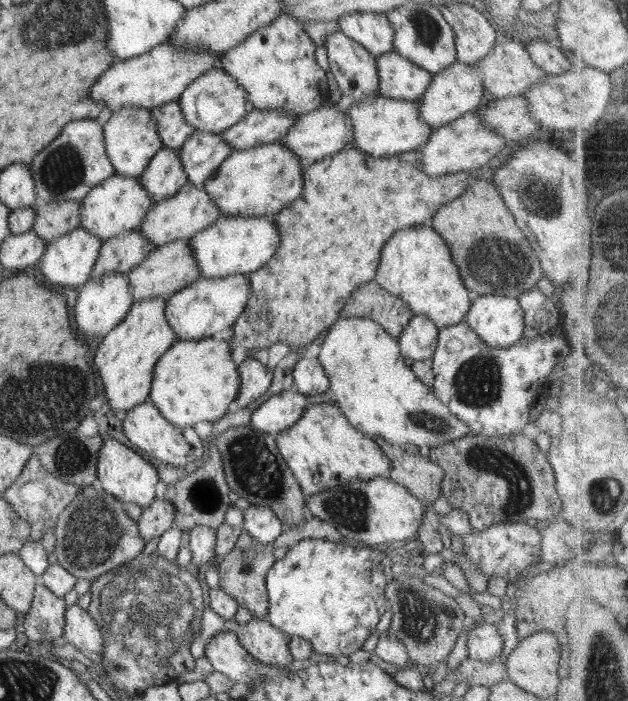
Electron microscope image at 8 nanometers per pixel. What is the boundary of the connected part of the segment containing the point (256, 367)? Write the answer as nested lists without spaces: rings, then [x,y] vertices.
[[[252,357],[244,360],[237,368],[241,383],[235,399],[238,408],[262,401],[263,395],[270,389],[273,370]]]

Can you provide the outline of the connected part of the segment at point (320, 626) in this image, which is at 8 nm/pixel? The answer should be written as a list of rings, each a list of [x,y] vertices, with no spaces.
[[[322,538],[298,541],[268,570],[266,588],[269,605],[266,618],[276,630],[288,634],[289,638],[298,636],[308,640],[316,654],[349,656],[362,648],[380,622],[380,616],[387,611],[384,590],[394,579],[391,569],[394,561],[392,555],[382,556],[382,550],[376,550],[376,547],[356,545],[350,541],[332,542]]]

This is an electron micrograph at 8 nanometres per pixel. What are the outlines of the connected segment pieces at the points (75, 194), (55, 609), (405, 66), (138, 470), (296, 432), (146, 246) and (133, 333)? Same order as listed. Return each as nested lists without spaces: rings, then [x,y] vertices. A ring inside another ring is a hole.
[[[78,119],[63,127],[60,135],[44,147],[30,163],[30,172],[38,202],[81,201],[96,185],[114,175],[116,170],[106,156],[103,127],[95,119]]]
[[[36,584],[33,602],[22,624],[29,640],[52,643],[64,635],[66,608],[64,598],[55,596],[44,584]]]
[[[394,50],[377,55],[376,68],[380,80],[376,94],[396,100],[419,99],[433,76]]]
[[[114,438],[107,439],[98,454],[97,478],[104,492],[124,504],[136,504],[140,508],[148,508],[156,498],[156,484],[159,476],[156,468],[152,467],[140,454]]]
[[[336,400],[310,404],[300,420],[279,432],[275,441],[305,498],[352,480],[388,476],[393,468],[375,439],[350,424]]]
[[[139,229],[124,231],[102,243],[100,255],[96,259],[90,277],[102,278],[110,272],[122,272],[122,274],[130,272],[144,261],[146,255],[154,248],[156,246],[148,242]]]
[[[158,296],[133,302],[125,320],[105,336],[94,354],[96,372],[114,412],[128,412],[149,399],[156,362],[177,340],[164,317],[166,300],[166,297]]]

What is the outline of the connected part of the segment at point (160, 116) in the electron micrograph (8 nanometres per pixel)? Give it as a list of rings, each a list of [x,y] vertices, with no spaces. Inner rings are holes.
[[[178,100],[160,104],[151,110],[152,116],[156,120],[157,132],[162,140],[163,148],[179,149],[184,141],[188,140],[188,137],[196,131],[187,124]]]

